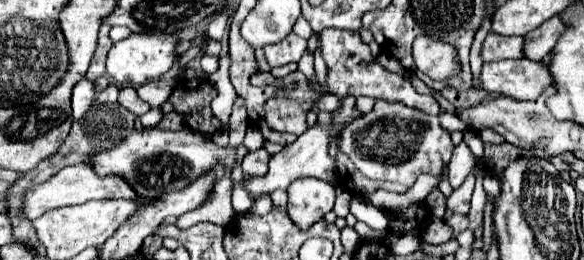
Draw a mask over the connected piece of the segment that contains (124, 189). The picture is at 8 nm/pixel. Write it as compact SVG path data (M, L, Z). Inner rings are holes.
M83 162L83 164L73 164L63 168L51 180L27 192L23 202L23 212L27 218L35 220L43 216L47 210L61 208L61 206L75 206L75 204L85 204L89 200L103 200L103 198L135 198L135 196L137 196L135 190L125 182L125 178L119 178L119 174L99 176L95 174L95 170L91 170L91 166L87 166L87 162Z

